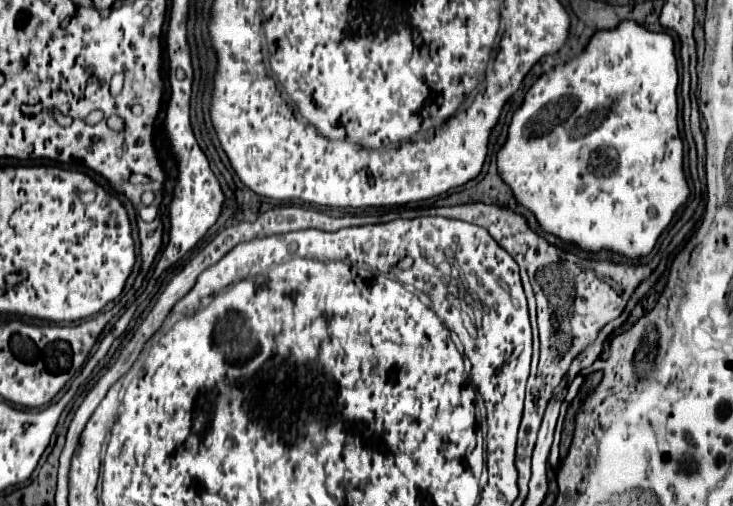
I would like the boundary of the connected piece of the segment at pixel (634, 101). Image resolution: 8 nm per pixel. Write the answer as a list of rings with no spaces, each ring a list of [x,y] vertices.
[[[623,19],[615,29],[599,29],[595,35],[587,41],[585,49],[577,55],[573,55],[567,63],[555,65],[547,73],[543,73],[533,87],[525,93],[523,103],[513,113],[513,121],[509,125],[507,141],[497,153],[497,173],[503,179],[503,183],[511,189],[515,201],[529,209],[539,227],[545,233],[551,233],[559,237],[563,243],[575,245],[585,253],[599,253],[609,251],[627,259],[641,259],[647,257],[659,235],[665,231],[665,227],[675,217],[677,209],[689,199],[689,185],[683,171],[683,139],[679,135],[679,123],[677,123],[677,57],[675,57],[675,41],[669,33],[659,31],[653,33],[645,25],[639,25],[633,19]]]

